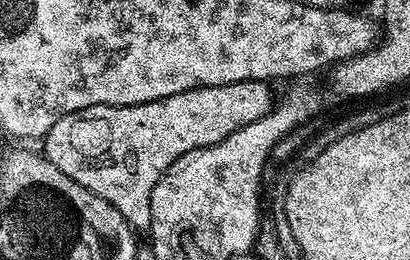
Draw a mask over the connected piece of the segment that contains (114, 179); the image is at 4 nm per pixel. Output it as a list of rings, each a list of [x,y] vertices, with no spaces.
[[[245,80],[224,86],[211,88],[193,88],[180,94],[172,94],[168,98],[160,98],[143,104],[132,106],[92,106],[67,116],[61,116],[44,138],[44,155],[57,169],[68,174],[73,181],[99,195],[107,202],[112,202],[124,218],[135,230],[146,230],[150,227],[150,195],[160,182],[160,178],[188,150],[207,148],[248,126],[248,122],[256,122],[261,116],[270,113],[276,103],[276,96],[270,93],[271,85],[264,80]]]

